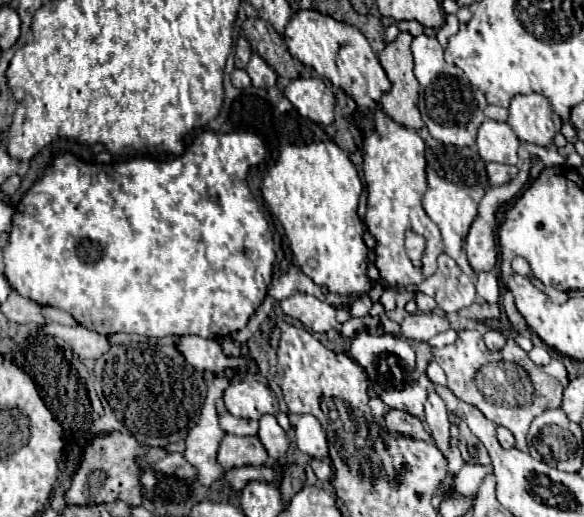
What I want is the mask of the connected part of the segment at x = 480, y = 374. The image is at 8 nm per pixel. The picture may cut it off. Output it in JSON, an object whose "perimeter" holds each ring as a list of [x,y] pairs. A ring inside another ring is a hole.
{"perimeter":[[[478,330],[458,332],[458,340],[444,348],[432,350],[434,360],[442,366],[448,378],[448,388],[468,404],[482,410],[482,414],[498,426],[514,432],[516,448],[526,450],[526,434],[530,422],[548,408],[559,408],[562,404],[564,388],[568,385],[568,373],[559,358],[552,358],[549,364],[537,366],[513,337],[507,339],[501,352],[490,352]],[[504,361],[511,361],[506,364]],[[528,370],[528,372],[526,372]]]}

